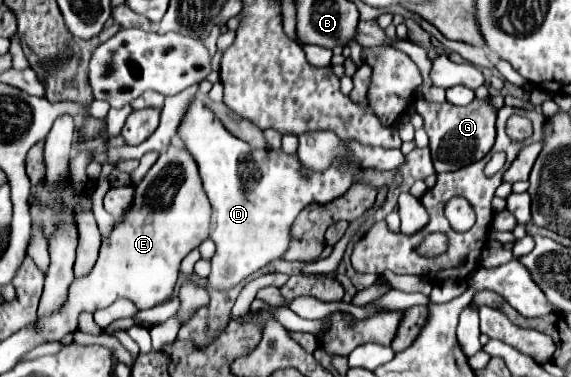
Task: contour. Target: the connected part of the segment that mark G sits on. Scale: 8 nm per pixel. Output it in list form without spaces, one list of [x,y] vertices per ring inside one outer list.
[[[425,98],[415,102],[415,110],[423,118],[423,126],[429,134],[431,158],[435,172],[453,172],[481,160],[495,144],[495,120],[497,112],[487,104],[487,100],[473,100],[469,106],[453,106],[449,102],[431,104]]]

